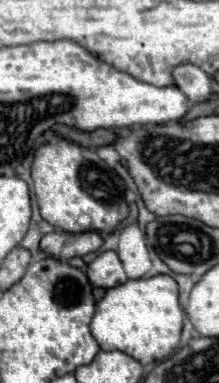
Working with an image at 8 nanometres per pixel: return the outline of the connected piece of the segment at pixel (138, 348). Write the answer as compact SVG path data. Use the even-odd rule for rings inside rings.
M158 274L152 278L128 280L126 284L106 290L104 298L96 304L96 314L92 318L90 330L102 350L120 350L126 352L128 356L134 356L134 360L138 360L140 364L150 364L150 362L166 360L174 352L174 348L180 342L182 320L184 320L184 310L178 302L178 284L174 282L172 276Z

